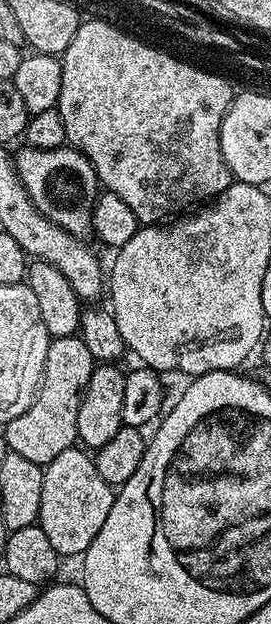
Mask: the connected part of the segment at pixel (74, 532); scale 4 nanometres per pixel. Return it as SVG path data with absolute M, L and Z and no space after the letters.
M80 447L62 451L58 459L43 466L43 471L42 507L38 522L40 529L46 531L46 539L50 539L54 551L61 558L79 558L90 547L90 543L94 543L94 535L102 531L102 523L106 523L106 515L110 515L113 486L108 485L102 475L98 475L95 460Z

